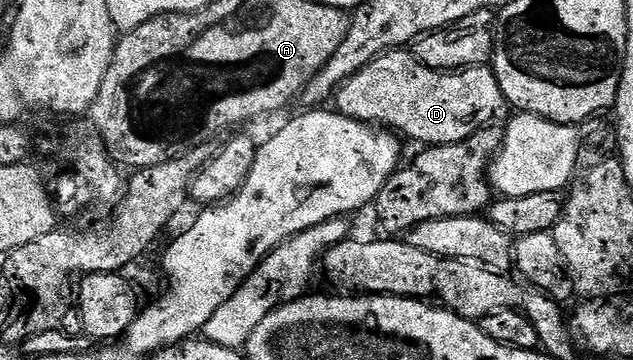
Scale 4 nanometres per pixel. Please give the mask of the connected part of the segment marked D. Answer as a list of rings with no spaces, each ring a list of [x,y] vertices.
[[[408,50],[383,52],[374,58],[358,74],[336,89],[334,97],[335,111],[343,116],[360,120],[363,124],[383,126],[401,137],[409,136],[417,140],[420,146],[453,144],[470,138],[480,128],[489,127],[504,111],[509,111],[508,99],[502,94],[502,86],[498,86],[498,78],[492,73],[491,67],[461,68],[459,70],[441,70],[431,68],[416,59]]]

